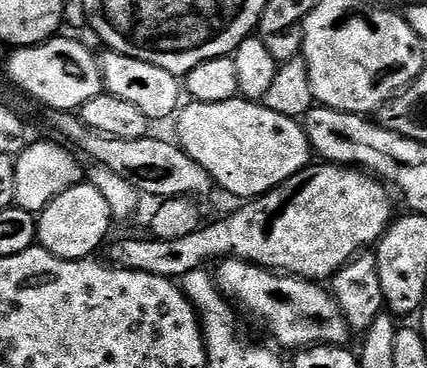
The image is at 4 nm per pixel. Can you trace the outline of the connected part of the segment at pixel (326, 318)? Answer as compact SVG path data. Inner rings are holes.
M236 257L221 260L215 266L214 278L219 290L241 310L256 316L256 321L277 341L291 351L311 349L314 345L347 346L350 330L335 297L323 284L289 277L239 261Z

